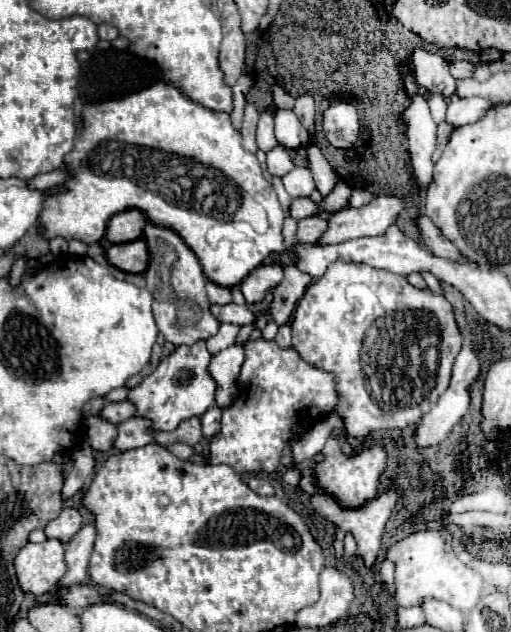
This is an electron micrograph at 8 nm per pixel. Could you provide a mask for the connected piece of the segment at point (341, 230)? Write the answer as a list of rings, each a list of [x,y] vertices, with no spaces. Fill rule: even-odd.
[[[376,196],[362,208],[344,208],[328,222],[330,228],[322,234],[322,244],[338,244],[362,236],[380,236],[388,226],[396,224],[410,198],[404,196]]]

